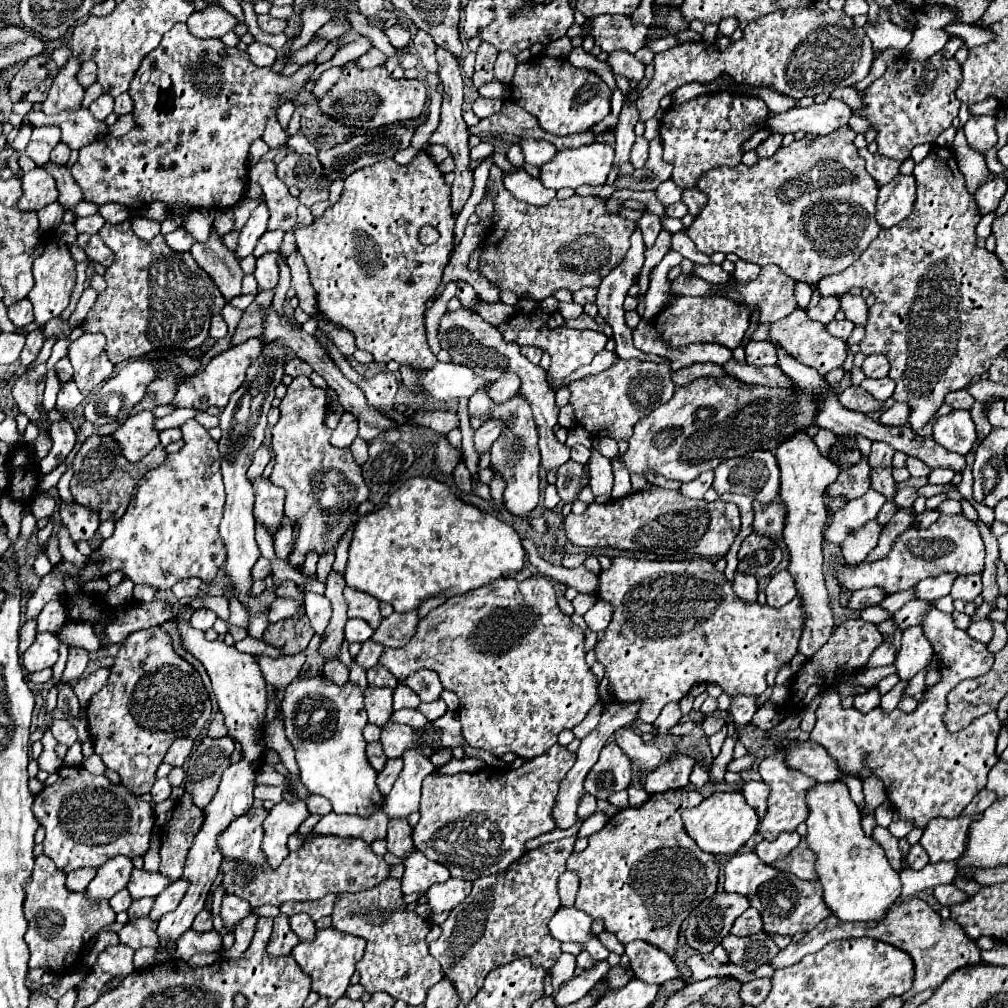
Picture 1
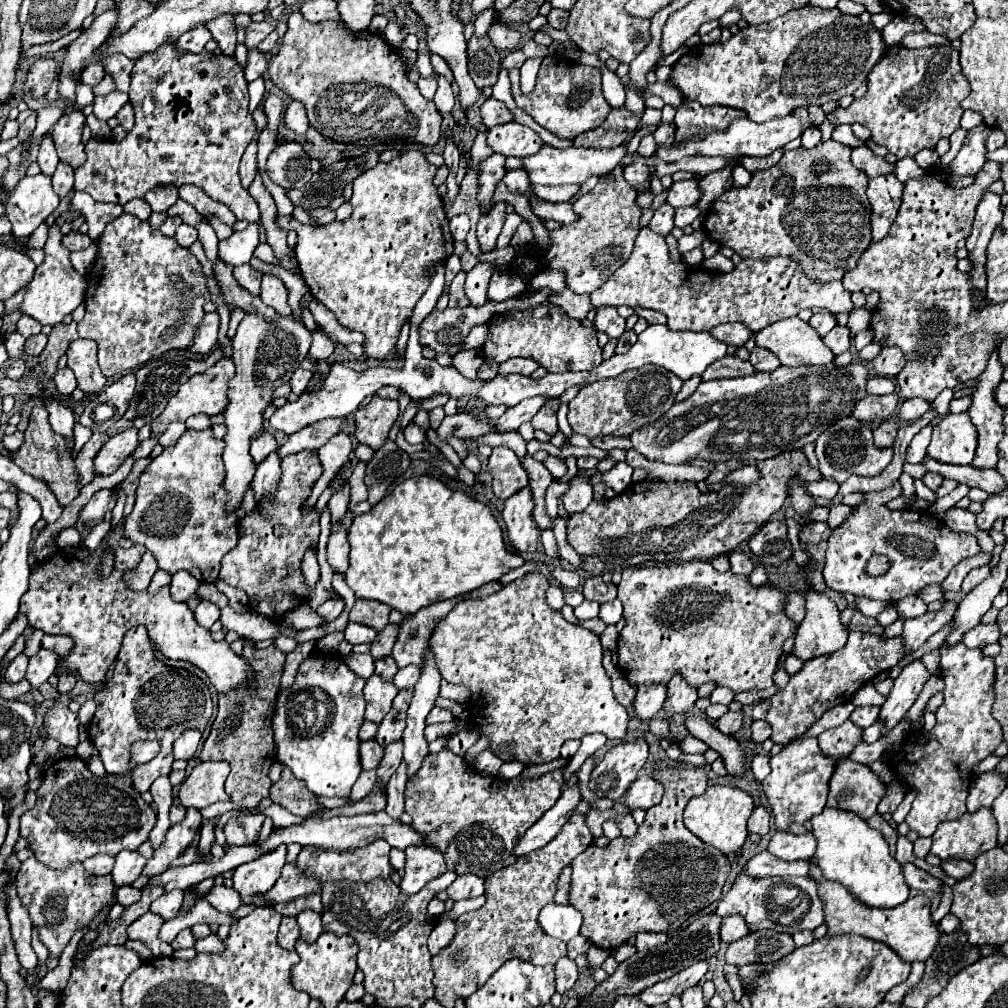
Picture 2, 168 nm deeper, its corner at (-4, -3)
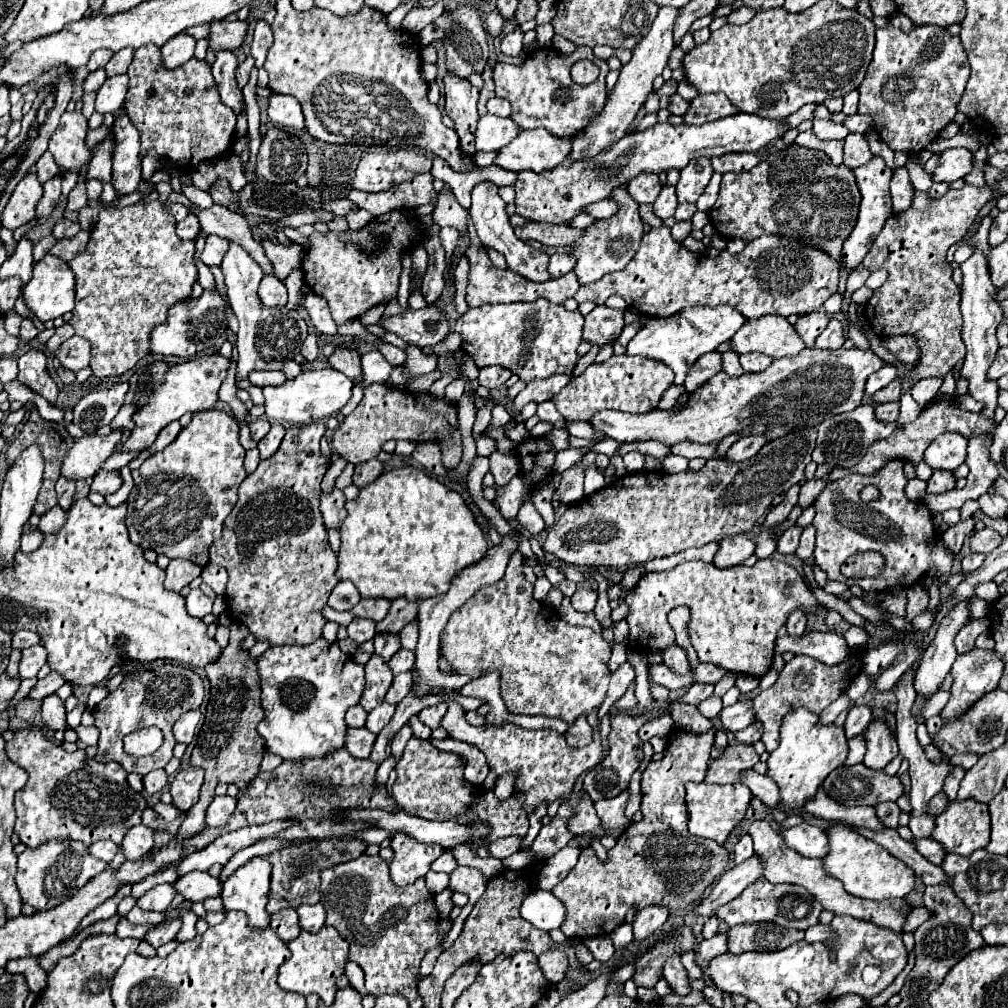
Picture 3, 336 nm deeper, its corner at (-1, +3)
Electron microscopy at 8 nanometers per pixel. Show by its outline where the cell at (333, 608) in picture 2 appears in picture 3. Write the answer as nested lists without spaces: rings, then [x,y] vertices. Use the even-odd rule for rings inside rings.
[[[343,580],[333,588],[333,592],[329,596],[329,606],[333,610],[351,610],[359,600],[361,600],[361,596],[359,596],[357,588],[353,588],[353,584]]]

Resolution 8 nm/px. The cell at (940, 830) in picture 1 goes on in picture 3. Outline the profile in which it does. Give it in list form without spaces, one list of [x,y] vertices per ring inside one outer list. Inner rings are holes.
[[[965,800],[951,802],[937,818],[937,826],[931,834],[945,852],[969,856],[989,844],[989,808],[987,804]]]

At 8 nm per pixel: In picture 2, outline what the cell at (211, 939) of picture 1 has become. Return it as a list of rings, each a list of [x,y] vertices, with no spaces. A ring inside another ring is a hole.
[[[188,928],[188,930],[182,930],[182,932],[176,936],[176,940],[172,942],[172,948],[174,948],[174,950],[178,950],[178,948],[194,948],[194,944],[196,944],[196,938],[194,938],[192,930]]]

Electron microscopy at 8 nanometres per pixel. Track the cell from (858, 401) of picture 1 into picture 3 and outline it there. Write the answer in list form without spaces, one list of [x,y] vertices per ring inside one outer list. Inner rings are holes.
[[[895,378],[887,388],[883,388],[881,392],[877,392],[871,400],[873,400],[875,404],[877,404],[877,402],[899,402],[901,392],[903,392],[903,382],[901,382],[901,378]]]

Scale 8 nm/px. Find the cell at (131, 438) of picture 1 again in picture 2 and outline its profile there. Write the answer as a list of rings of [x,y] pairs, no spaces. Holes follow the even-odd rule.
[[[132,428],[120,432],[120,434],[116,434],[116,436],[112,436],[112,438],[102,446],[102,450],[98,452],[98,456],[96,456],[96,460],[94,460],[94,470],[96,470],[96,474],[108,476],[108,474],[112,474],[114,470],[118,470],[118,468],[126,462],[126,458],[138,448],[138,444],[140,444],[140,440],[138,440],[138,430],[132,430]]]

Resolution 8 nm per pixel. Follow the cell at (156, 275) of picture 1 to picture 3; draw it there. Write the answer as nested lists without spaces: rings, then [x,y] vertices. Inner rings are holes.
[[[153,200],[153,202],[149,202],[149,204],[137,202],[137,204],[125,206],[125,208],[107,208],[107,210],[103,210],[103,212],[99,214],[99,220],[97,220],[97,224],[95,224],[93,230],[91,230],[91,238],[89,238],[87,250],[81,252],[81,254],[77,254],[77,256],[69,262],[69,266],[71,266],[73,274],[75,274],[75,308],[73,308],[73,318],[71,318],[69,324],[75,328],[75,334],[77,334],[77,336],[83,336],[83,338],[89,340],[89,344],[91,344],[91,364],[89,364],[89,366],[91,366],[91,370],[93,370],[95,376],[121,376],[121,374],[125,374],[127,370],[131,370],[143,356],[149,354],[149,332],[151,332],[157,324],[161,324],[161,322],[165,320],[167,310],[169,310],[175,302],[189,298],[191,288],[193,288],[193,284],[197,282],[197,266],[195,266],[195,258],[193,258],[193,254],[195,254],[195,242],[193,242],[193,240],[181,240],[181,238],[175,234],[175,224],[177,224],[175,218],[165,212],[165,204],[159,202],[159,200]]]

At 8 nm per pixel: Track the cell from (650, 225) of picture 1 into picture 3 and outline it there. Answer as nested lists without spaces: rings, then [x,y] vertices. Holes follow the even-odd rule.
[[[665,186],[665,188],[661,190],[661,194],[659,194],[659,198],[655,200],[653,210],[655,210],[655,214],[657,214],[661,220],[665,220],[665,218],[669,218],[669,216],[675,214],[677,204],[679,204],[679,202],[677,202],[677,194],[675,194],[675,186]]]

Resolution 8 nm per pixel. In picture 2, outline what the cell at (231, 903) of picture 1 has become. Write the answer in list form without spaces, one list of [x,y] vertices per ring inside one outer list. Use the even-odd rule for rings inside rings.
[[[214,886],[208,894],[206,894],[206,900],[220,912],[226,912],[226,914],[232,914],[240,908],[240,896],[236,894],[234,888],[226,888],[226,886]]]

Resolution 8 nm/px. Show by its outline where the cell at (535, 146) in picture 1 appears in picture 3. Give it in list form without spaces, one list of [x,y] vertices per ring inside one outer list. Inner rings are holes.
[[[485,114],[479,118],[475,132],[477,150],[497,152],[505,144],[509,144],[519,132],[519,126],[511,118],[497,118],[493,114]]]

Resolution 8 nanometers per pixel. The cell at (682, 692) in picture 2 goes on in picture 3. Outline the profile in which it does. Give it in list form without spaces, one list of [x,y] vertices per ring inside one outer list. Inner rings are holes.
[[[671,644],[669,648],[663,648],[661,654],[663,654],[663,664],[667,664],[669,668],[673,668],[673,672],[687,674],[689,660],[687,660],[687,652],[681,646]]]

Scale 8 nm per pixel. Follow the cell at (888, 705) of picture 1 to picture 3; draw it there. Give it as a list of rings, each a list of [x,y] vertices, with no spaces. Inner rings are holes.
[[[855,736],[849,740],[849,756],[845,760],[847,766],[853,766],[853,764],[859,764],[863,762],[863,756],[865,756],[865,742],[861,736]]]

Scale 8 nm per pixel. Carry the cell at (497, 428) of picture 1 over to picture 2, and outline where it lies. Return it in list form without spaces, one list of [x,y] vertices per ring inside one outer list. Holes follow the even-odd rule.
[[[534,396],[534,398],[526,398],[524,402],[520,402],[518,406],[514,408],[508,408],[496,422],[496,432],[504,434],[504,432],[512,432],[512,430],[518,430],[520,424],[528,422],[540,408],[542,404],[546,402],[548,398],[544,396]]]

